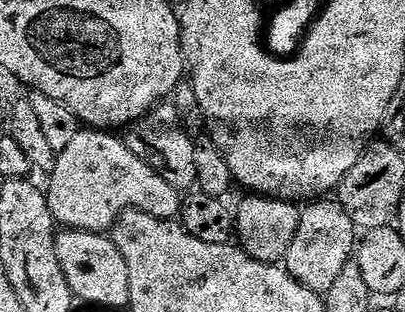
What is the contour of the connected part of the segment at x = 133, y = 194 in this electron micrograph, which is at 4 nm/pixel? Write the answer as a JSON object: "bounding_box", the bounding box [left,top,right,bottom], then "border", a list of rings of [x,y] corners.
{"bounding_box":[44,128,180,234],"border":[[[79,128],[76,139],[62,153],[58,154],[56,167],[48,175],[50,186],[45,186],[44,192],[48,199],[48,207],[52,211],[55,222],[59,226],[76,229],[80,233],[105,234],[113,230],[114,222],[133,207],[142,213],[159,217],[165,221],[177,218],[180,213],[180,193],[170,183],[164,183],[148,163],[144,163],[126,145],[121,136],[110,131]]]}

